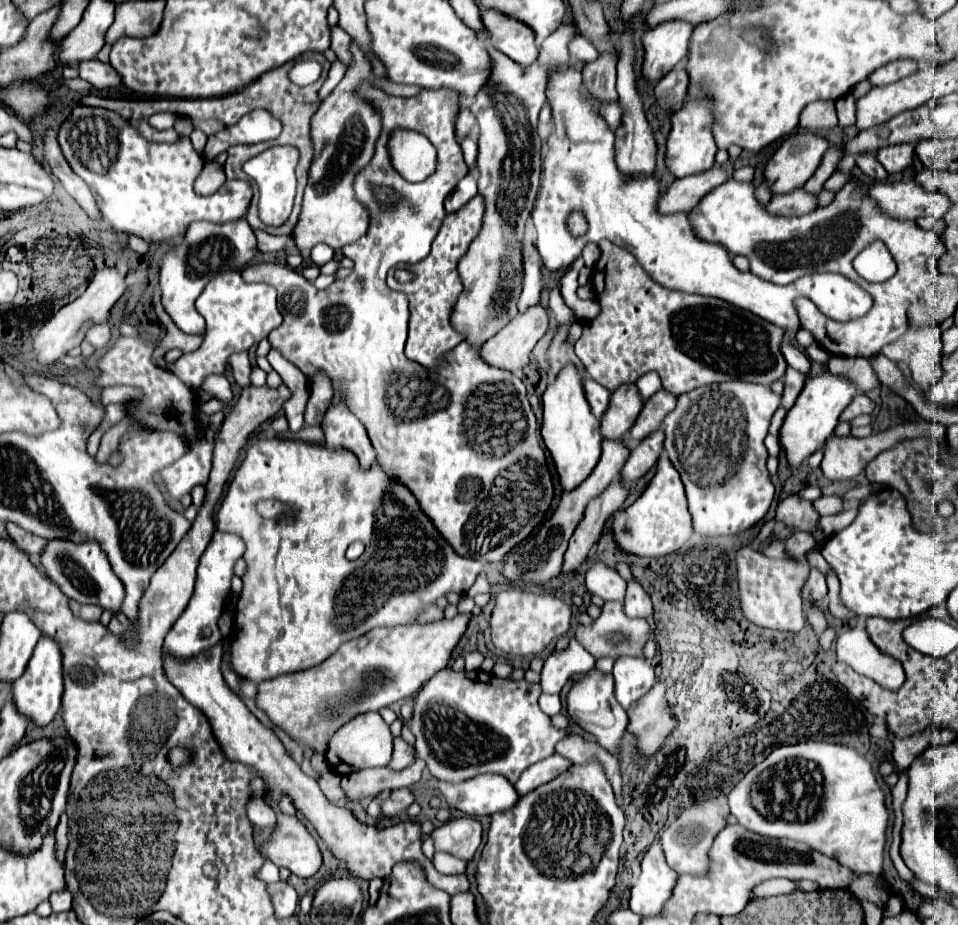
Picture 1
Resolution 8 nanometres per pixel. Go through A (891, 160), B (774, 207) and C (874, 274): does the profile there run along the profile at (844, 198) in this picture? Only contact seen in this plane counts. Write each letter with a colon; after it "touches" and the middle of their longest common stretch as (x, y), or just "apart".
A: apart
B: touches (788, 216)
C: touches (888, 251)

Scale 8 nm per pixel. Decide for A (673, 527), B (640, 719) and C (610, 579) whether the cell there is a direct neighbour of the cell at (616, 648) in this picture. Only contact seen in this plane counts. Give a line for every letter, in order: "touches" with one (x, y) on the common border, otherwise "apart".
A: apart
B: apart
C: touches (614, 600)

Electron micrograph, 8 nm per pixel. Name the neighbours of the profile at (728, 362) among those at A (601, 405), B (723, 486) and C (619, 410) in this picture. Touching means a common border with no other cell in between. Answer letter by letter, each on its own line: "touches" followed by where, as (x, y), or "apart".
A: touches (598, 382)
B: touches (722, 382)
C: touches (623, 385)

